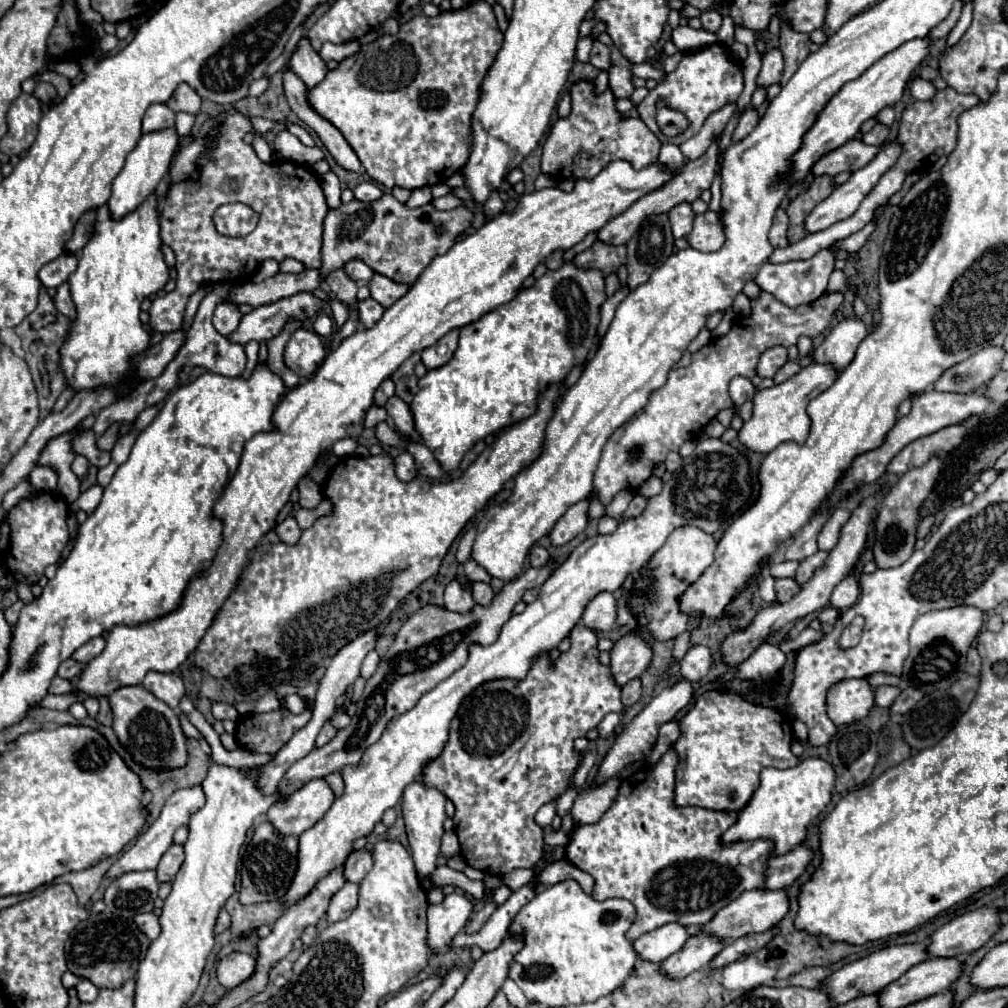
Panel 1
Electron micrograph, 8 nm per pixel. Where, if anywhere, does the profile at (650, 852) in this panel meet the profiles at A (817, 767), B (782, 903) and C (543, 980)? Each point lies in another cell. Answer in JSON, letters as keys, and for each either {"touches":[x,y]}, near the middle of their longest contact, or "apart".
{"A":{"touches":[735,840]},"B":{"touches":[730,902]},"C":{"touches":[626,900]}}

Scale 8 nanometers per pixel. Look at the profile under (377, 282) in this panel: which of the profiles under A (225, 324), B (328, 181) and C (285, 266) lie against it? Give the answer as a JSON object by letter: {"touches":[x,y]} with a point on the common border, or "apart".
{"A":"apart","B":"apart","C":"apart"}

